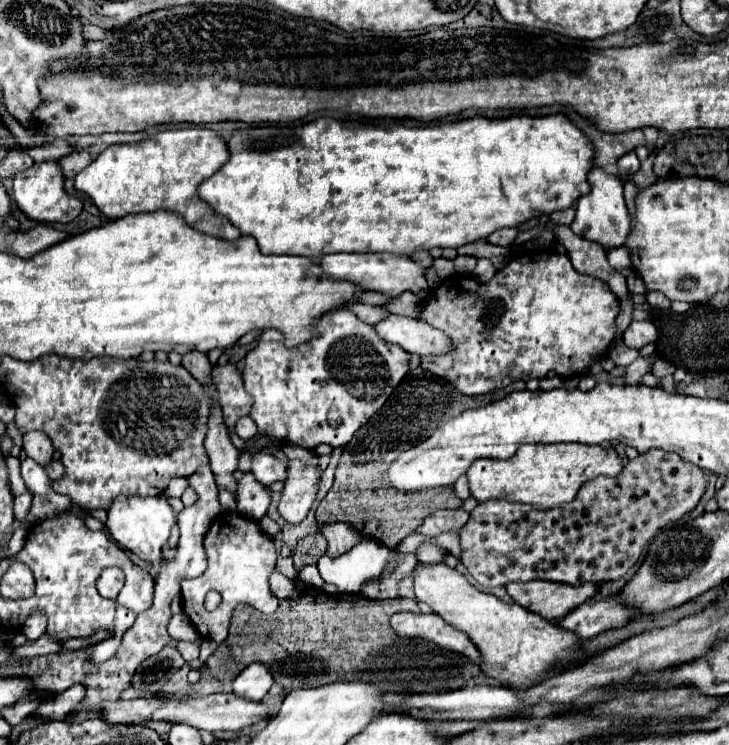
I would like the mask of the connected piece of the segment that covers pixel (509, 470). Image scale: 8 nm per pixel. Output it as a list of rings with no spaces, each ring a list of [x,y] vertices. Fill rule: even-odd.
[[[523,444],[515,456],[507,460],[479,458],[465,472],[471,498],[487,502],[503,498],[509,502],[531,504],[541,510],[561,506],[575,498],[585,480],[595,476],[617,476],[621,460],[613,448],[589,446],[589,444]]]

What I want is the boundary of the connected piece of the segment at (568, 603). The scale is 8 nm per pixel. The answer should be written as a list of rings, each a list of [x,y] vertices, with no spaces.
[[[531,580],[531,582],[509,582],[505,586],[507,594],[521,604],[523,608],[529,608],[531,612],[537,612],[539,616],[545,616],[547,620],[559,620],[573,612],[579,604],[587,602],[597,594],[597,584],[561,584],[561,582],[549,582],[549,580]]]

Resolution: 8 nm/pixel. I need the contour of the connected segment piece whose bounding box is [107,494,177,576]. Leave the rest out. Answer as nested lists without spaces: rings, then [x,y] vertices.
[[[163,494],[153,498],[131,496],[129,500],[117,500],[117,504],[113,504],[113,508],[107,510],[107,530],[113,536],[113,540],[121,548],[137,554],[139,558],[153,562],[153,570],[151,570],[153,576],[157,574],[161,562],[161,548],[163,544],[167,544],[175,524],[177,524],[177,514],[173,512],[173,508],[169,506]]]

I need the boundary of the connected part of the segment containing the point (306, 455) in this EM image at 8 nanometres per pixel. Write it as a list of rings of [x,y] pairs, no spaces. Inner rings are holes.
[[[283,446],[281,450],[283,450],[291,460],[303,460],[303,462],[307,462],[307,460],[313,458],[313,452],[311,452],[311,450],[305,450],[305,448],[299,448],[299,446]]]

